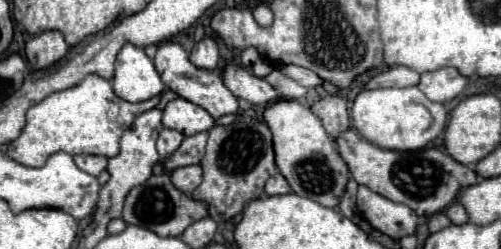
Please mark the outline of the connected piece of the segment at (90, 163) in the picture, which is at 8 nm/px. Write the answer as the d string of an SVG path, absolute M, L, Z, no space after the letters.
M73 156L73 160L83 172L91 176L99 176L107 168L107 158L103 156Z

